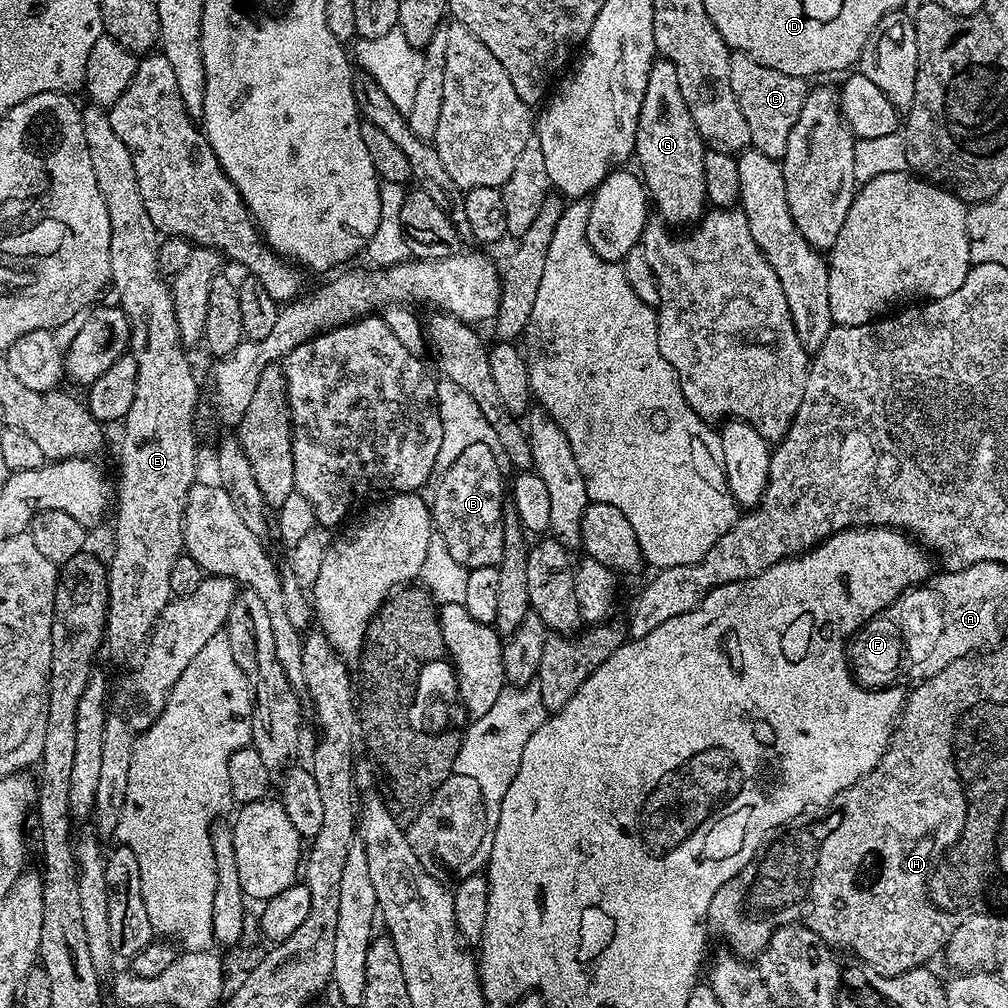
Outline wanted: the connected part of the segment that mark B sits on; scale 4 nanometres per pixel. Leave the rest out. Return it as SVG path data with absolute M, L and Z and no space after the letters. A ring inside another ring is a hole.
M477 442L462 451L452 466L439 473L438 480L439 477L436 504L434 500L434 524L446 542L446 550L454 554L454 562L469 570L499 566L504 549L506 476L498 466L494 451L489 445Z

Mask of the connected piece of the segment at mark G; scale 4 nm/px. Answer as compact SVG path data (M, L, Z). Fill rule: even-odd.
M657 58L650 66L650 78L646 78L646 94L642 98L642 110L638 114L638 130L636 131L636 150L634 160L640 163L639 175L654 208L660 212L659 219L669 226L688 224L692 226L699 221L706 211L706 170L702 170L706 145L694 126L694 118L690 118L690 106L686 106L686 98L682 98L682 86L678 83L678 72L669 60Z

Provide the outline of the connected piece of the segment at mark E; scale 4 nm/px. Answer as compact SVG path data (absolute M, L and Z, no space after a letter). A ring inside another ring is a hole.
M95 106L85 107L82 112L84 118L84 133L86 134L86 146L90 150L90 166L94 166L94 179L98 181L98 190L102 190L102 198L106 202L106 214L110 214L110 270L112 271L111 283L116 284L116 292L120 295L119 307L123 308L130 321L132 339L130 341L130 354L136 359L136 385L134 386L134 400L130 402L130 410L126 410L123 420L113 423L107 433L106 440L109 445L116 444L116 456L120 459L120 505L116 508L116 549L112 552L112 564L107 565L108 570L108 626L106 629L107 647L112 647L116 652L132 652L143 649L153 628L156 627L156 619L164 612L168 601L173 599L170 588L170 570L174 562L182 554L184 546L184 509L188 507L188 492L193 484L197 483L196 476L196 432L192 429L192 411L196 408L196 376L188 365L188 356L182 347L179 330L179 322L173 300L173 291L166 283L165 277L159 268L158 261L158 233L154 222L150 222L150 214L146 214L146 206L142 202L142 194L138 194L138 178L134 174L134 162L130 158L130 150L126 150L126 142L114 134L114 126L110 126L110 118L107 111Z

